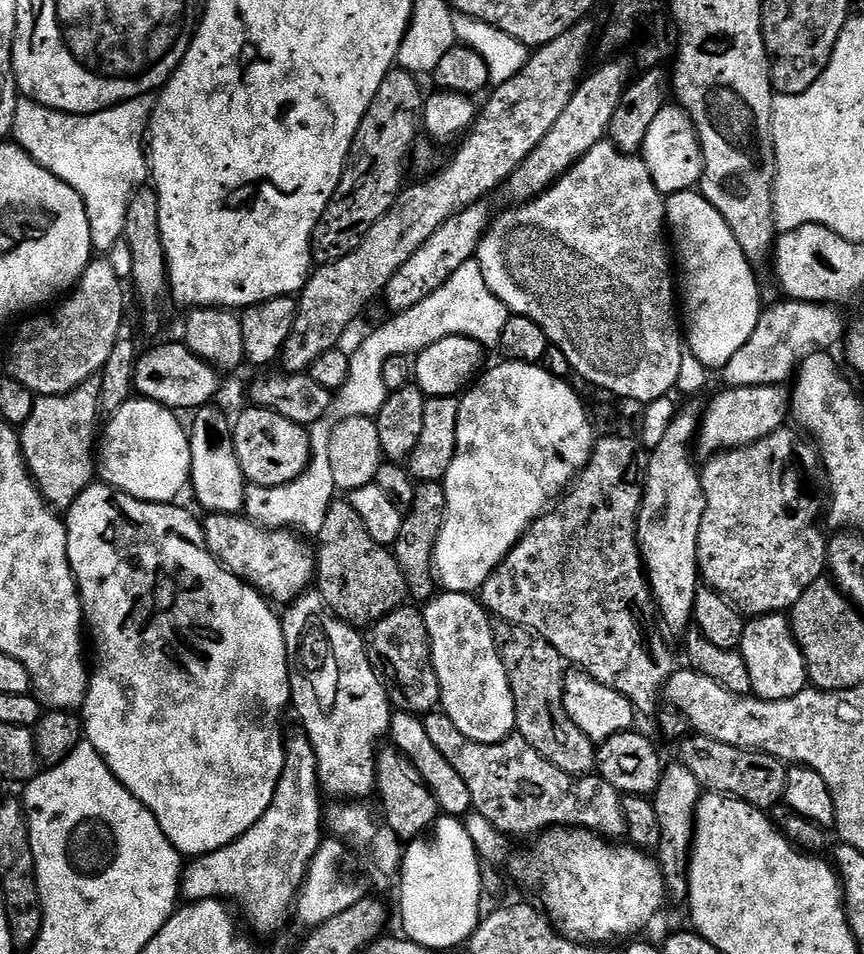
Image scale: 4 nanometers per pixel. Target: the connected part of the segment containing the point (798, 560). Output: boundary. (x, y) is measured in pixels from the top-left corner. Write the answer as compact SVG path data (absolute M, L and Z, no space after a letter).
M791 427L779 428L774 434L762 438L745 448L730 448L727 452L720 452L711 457L708 464L702 468L702 483L704 485L704 513L702 514L702 526L698 530L698 550L696 551L696 566L703 583L707 587L721 592L730 603L735 606L741 614L748 618L757 616L770 616L773 614L784 614L792 609L802 598L802 594L816 580L825 575L828 563L828 540L820 533L816 525L816 519L821 519L822 504L812 497L812 488L824 488L826 484L826 473L824 465L818 455L817 449L811 443L803 444L796 440L796 436L790 430Z

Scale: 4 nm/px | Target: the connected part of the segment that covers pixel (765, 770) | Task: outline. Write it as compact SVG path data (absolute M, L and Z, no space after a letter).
M693 735L681 744L684 745L680 748L679 763L684 764L690 774L694 774L701 789L730 796L733 800L745 800L750 806L761 810L769 810L776 803L781 803L781 793L788 781L785 765L781 761L764 752L726 746L705 736Z

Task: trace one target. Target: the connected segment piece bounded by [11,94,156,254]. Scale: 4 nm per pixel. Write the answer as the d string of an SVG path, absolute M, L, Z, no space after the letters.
M149 94L123 100L101 112L75 116L47 108L33 100L17 99L11 139L19 148L26 150L26 154L30 154L38 166L50 170L50 174L62 178L62 182L71 188L85 184L88 188L97 188L104 196L121 196L121 200L88 198L84 201L86 218L90 222L92 247L97 253L111 253L113 246L121 243L128 209L128 201L124 198L131 196L149 179L146 133L155 107L156 96Z

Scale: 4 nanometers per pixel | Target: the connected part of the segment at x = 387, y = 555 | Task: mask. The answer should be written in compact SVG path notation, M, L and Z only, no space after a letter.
M337 499L328 508L326 518L322 522L322 530L318 533L318 540L320 544L318 543L316 548L314 584L315 587L320 587L317 588L318 595L324 599L324 605L332 615L357 630L364 630L405 603L409 595L408 584L404 580L395 555L385 545L374 542L374 538L370 538L366 526L362 526L358 518L358 510L354 510L354 506L347 499Z

